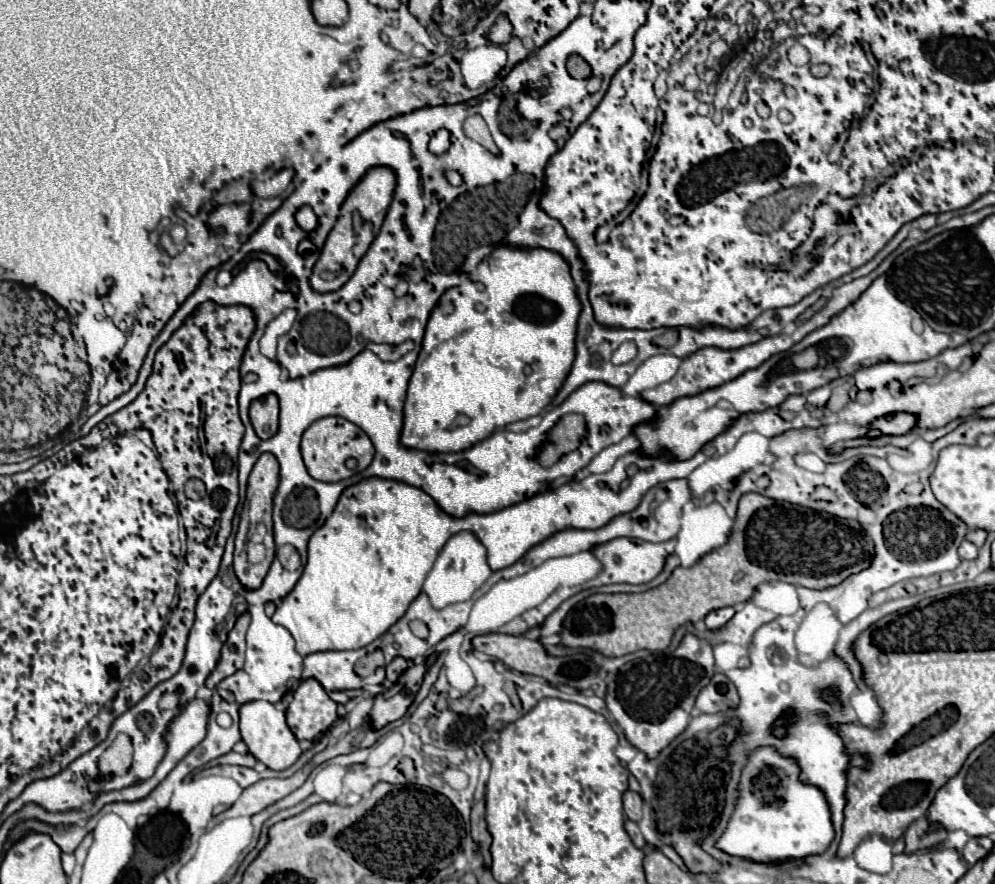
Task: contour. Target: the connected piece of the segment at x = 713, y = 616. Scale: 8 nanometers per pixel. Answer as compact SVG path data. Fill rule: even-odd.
M724 606L724 608L718 608L718 610L712 610L706 614L704 618L704 624L710 628L710 630L716 630L720 626L724 626L732 616L734 616L734 608L732 606Z

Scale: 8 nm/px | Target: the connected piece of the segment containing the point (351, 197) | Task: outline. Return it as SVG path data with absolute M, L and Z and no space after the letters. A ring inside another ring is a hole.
M374 166L350 190L350 194L346 196L346 200L342 204L340 216L336 218L334 228L330 230L330 234L326 238L326 244L320 252L320 258L314 264L310 286L316 292L334 292L342 284L348 282L348 278L354 274L360 258L364 256L364 252L372 244L374 236L380 232L380 226L384 222L384 216L386 216L388 206L390 206L392 196L394 196L394 188L396 188L394 170L390 166Z

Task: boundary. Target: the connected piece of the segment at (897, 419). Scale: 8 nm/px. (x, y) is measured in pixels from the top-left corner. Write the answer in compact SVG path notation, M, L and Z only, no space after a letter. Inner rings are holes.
M908 412L890 414L886 418L880 418L870 424L868 436L880 436L880 434L908 434L916 428L916 416Z

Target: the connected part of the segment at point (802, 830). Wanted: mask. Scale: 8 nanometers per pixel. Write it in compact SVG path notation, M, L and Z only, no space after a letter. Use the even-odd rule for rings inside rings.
M774 748L754 750L748 774L740 782L742 796L724 836L718 840L718 848L754 862L782 862L824 852L834 838L830 808L818 788L800 784L798 774L796 762L780 756Z

